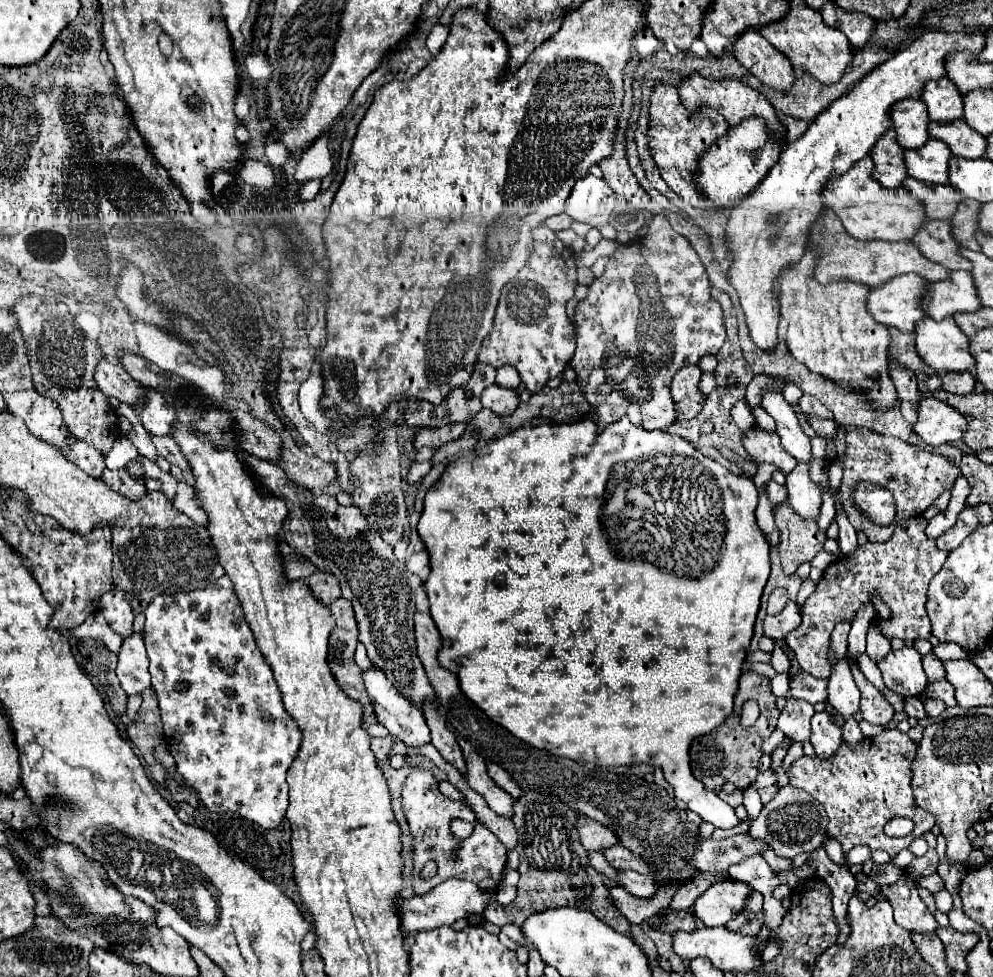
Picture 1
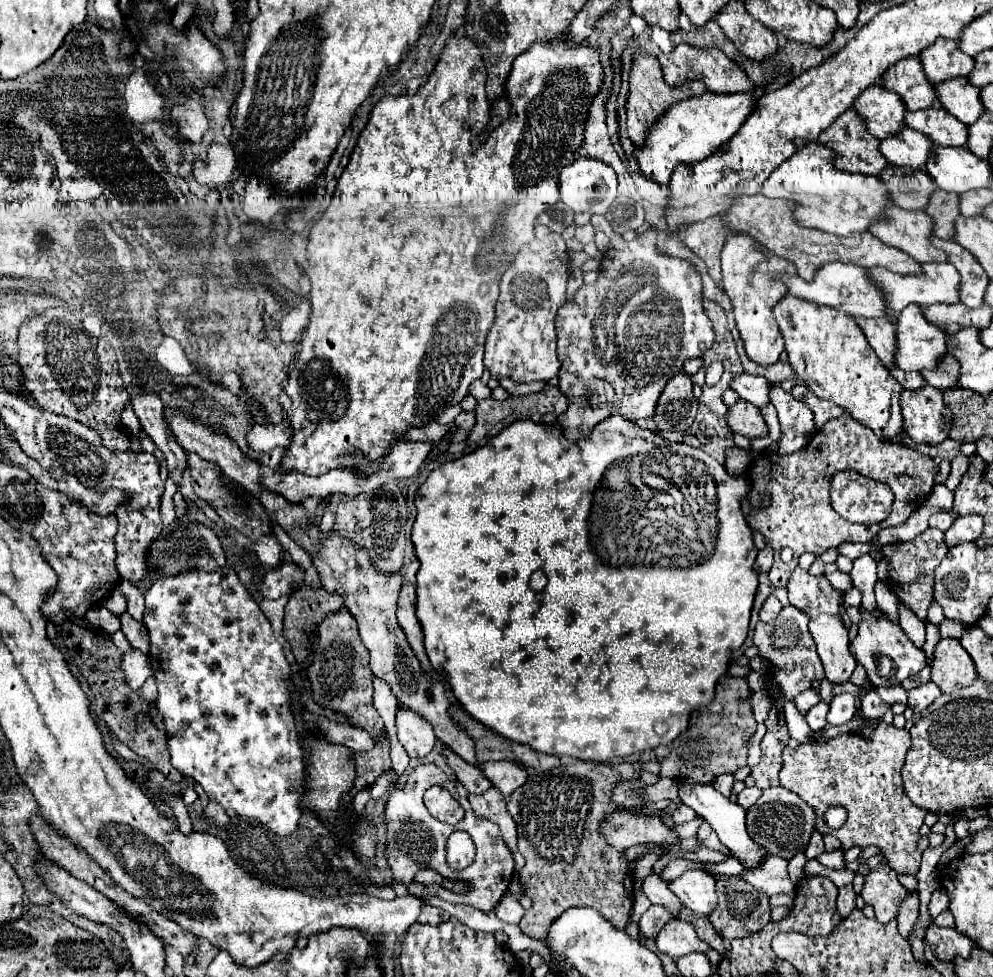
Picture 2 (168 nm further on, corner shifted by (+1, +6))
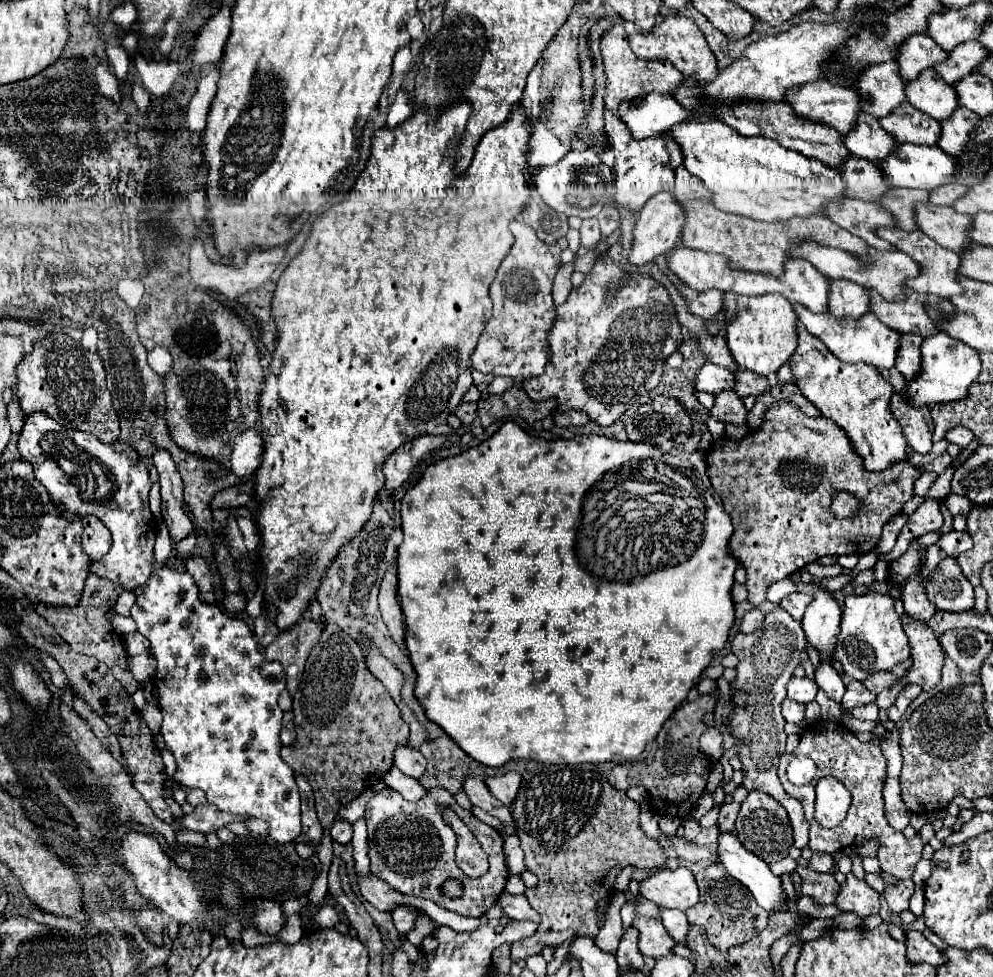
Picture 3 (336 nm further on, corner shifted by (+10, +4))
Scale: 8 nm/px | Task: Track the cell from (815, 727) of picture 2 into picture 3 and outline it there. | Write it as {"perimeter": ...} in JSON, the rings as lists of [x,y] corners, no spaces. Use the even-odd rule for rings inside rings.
{"perimeter":[[[789,698],[783,700],[783,718],[787,722],[799,724],[803,730],[807,728],[807,722],[805,722],[805,706],[803,704],[797,704],[797,702],[791,702]]]}

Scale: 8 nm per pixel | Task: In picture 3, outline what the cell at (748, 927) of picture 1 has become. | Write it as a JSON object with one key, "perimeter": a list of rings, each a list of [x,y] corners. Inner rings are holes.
{"perimeter":[[[711,864],[705,870],[697,872],[695,880],[697,880],[701,896],[699,896],[699,902],[691,910],[685,910],[685,914],[687,914],[689,924],[697,924],[705,930],[707,940],[715,948],[725,952],[731,946],[741,946],[749,942],[753,936],[757,936],[767,926],[769,914],[757,906],[749,890],[745,886],[739,886],[739,882],[735,882],[735,878],[731,878],[723,870],[723,866]]]}

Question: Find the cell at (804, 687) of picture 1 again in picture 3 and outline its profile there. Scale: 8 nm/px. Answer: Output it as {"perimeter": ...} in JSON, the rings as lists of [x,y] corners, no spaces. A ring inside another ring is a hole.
{"perimeter":[[[781,606],[765,614],[765,620],[759,626],[759,630],[751,634],[739,632],[731,642],[731,650],[739,658],[739,664],[735,668],[737,676],[729,684],[733,714],[727,720],[737,744],[743,744],[743,748],[737,754],[743,764],[741,786],[747,788],[749,792],[757,790],[773,796],[787,810],[797,848],[807,846],[809,824],[803,816],[803,806],[799,806],[799,802],[795,802],[795,798],[791,798],[783,790],[777,778],[777,768],[779,768],[779,758],[785,752],[785,738],[787,738],[787,734],[783,732],[785,718],[781,716],[781,702],[785,700],[785,684],[793,676],[793,670],[799,666],[799,650],[805,650],[805,642],[807,640],[801,622],[789,616]]]}

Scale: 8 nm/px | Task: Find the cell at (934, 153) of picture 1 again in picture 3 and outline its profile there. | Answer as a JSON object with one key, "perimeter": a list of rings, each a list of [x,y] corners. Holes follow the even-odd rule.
{"perimeter":[[[865,112],[859,114],[855,130],[851,130],[851,134],[843,134],[843,140],[853,156],[865,158],[869,162],[881,162],[897,146],[895,138],[879,126],[877,118]]]}

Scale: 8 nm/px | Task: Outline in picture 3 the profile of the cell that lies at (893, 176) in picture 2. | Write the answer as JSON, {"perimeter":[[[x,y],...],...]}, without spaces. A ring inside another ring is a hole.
{"perimeter":[[[857,156],[847,158],[847,162],[843,162],[843,166],[839,168],[839,174],[845,182],[843,194],[847,194],[849,198],[875,202],[883,196],[883,192],[889,190],[877,164],[871,164]]]}

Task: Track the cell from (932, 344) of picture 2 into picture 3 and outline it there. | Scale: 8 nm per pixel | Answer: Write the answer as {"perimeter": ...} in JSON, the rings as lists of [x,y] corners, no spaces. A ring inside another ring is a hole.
{"perimeter":[[[793,304],[793,310],[799,316],[799,320],[803,322],[803,326],[809,330],[809,334],[823,340],[825,346],[839,360],[865,362],[865,364],[875,366],[875,368],[891,368],[895,364],[895,356],[897,356],[897,348],[899,348],[899,332],[895,332],[889,326],[885,326],[883,322],[879,322],[879,318],[873,312],[869,312],[863,318],[857,318],[857,320],[843,318],[843,322],[839,322],[839,320],[831,318],[831,312],[815,314],[801,304]]]}

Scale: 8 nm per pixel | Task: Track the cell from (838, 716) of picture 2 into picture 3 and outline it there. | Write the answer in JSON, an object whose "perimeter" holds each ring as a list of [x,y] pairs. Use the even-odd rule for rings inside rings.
{"perimeter":[[[821,662],[815,672],[813,672],[813,678],[817,682],[817,686],[833,700],[841,702],[843,694],[845,694],[845,684],[841,680],[841,674],[829,664],[829,662]]]}

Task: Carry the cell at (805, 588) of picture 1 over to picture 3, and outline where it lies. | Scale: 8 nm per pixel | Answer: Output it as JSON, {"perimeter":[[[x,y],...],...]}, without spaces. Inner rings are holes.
{"perimeter":[[[817,590],[801,624],[807,640],[819,650],[819,658],[823,658],[823,662],[831,662],[831,652],[839,634],[839,620],[841,608],[837,600],[829,592]]]}

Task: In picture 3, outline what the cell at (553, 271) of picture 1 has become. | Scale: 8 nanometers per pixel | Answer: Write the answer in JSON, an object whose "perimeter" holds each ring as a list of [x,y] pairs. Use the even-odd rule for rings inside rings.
{"perimeter":[[[519,220],[511,222],[511,232],[515,236],[515,244],[501,262],[491,284],[493,316],[471,352],[471,368],[481,374],[523,380],[541,376],[547,358],[551,358],[547,330],[551,330],[551,322],[555,322],[551,286],[555,272],[561,266],[561,248],[557,244],[541,242],[535,230]]]}

